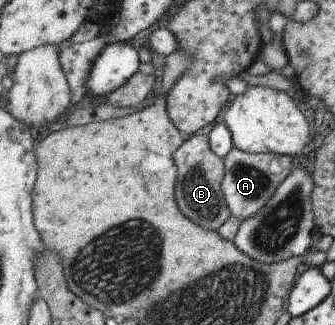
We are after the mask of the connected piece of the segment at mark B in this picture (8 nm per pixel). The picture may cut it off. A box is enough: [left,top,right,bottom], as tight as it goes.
[176,135,233,230]

